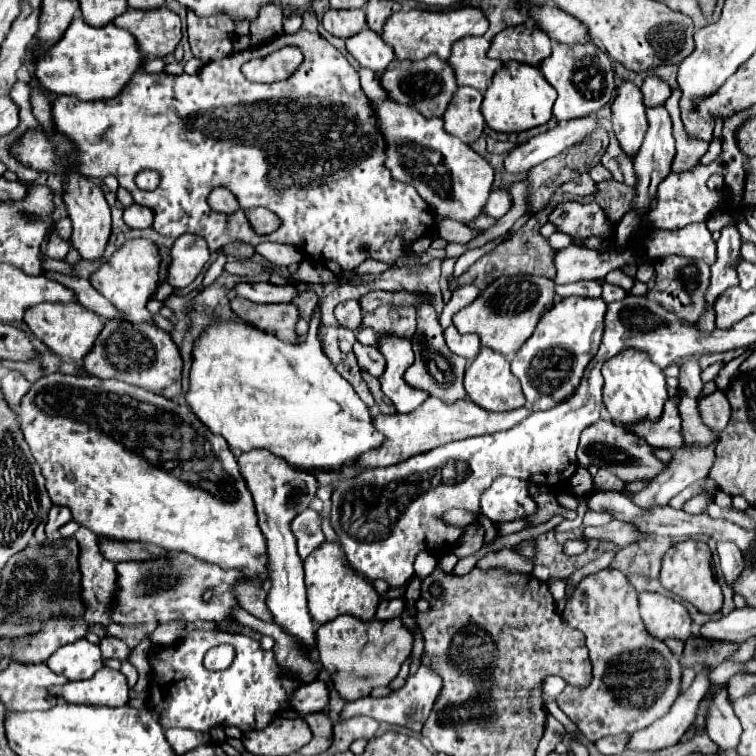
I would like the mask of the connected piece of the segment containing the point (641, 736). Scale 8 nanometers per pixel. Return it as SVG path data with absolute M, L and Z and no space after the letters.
M700 670L692 682L692 686L682 692L676 702L672 704L670 712L662 718L658 718L648 728L632 734L630 748L648 748L648 750L660 750L678 744L680 736L690 728L690 724L696 718L696 710L700 700L704 698L708 690L708 670Z

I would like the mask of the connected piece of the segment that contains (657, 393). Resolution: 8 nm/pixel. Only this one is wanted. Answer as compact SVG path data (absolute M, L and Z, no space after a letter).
M622 350L614 358L606 360L602 366L604 376L604 406L610 412L612 420L616 424L634 424L642 418L658 418L662 412L662 406L668 398L666 392L666 380L660 366L656 366L650 356L642 350Z

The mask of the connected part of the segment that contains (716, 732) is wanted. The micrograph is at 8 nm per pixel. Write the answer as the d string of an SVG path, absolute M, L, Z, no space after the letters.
M718 690L718 694L712 700L706 732L712 738L712 742L718 744L718 748L722 750L728 750L728 748L734 750L740 742L742 726L732 706L726 700L726 690Z

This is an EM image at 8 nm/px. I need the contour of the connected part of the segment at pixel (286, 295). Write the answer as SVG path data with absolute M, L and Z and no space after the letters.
M238 282L234 286L236 294L240 298L252 300L256 304L276 304L276 302L294 302L296 288L294 284L288 286L276 286L272 282Z

